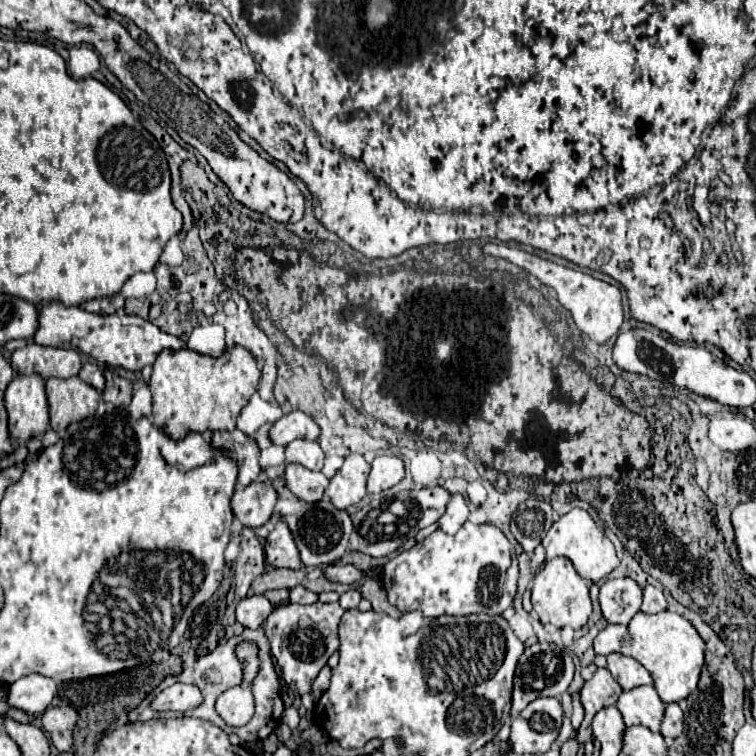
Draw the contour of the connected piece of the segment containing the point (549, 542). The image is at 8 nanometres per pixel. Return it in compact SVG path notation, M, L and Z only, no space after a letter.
M573 508L571 512L567 512L559 520L555 520L553 526L549 528L547 536L543 538L543 546L547 550L547 560L557 558L557 556L569 558L573 562L575 570L579 572L579 576L585 580L597 582L597 580L609 576L619 566L619 558L615 554L613 542L603 534L603 528L597 526L595 520L589 516L589 512L583 508Z

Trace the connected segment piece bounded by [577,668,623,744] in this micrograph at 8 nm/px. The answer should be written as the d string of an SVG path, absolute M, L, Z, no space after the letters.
M597 668L595 676L591 680L585 682L583 690L581 690L581 704L585 708L585 720L577 732L577 740L581 744L585 744L587 740L593 738L591 734L591 720L593 716L605 708L617 702L617 696L621 694L621 686L617 684L617 680L611 676L611 672L607 668Z

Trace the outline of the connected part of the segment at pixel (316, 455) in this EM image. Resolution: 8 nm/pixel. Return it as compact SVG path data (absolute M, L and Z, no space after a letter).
M293 440L285 446L287 462L303 464L309 470L321 470L325 454L317 440Z

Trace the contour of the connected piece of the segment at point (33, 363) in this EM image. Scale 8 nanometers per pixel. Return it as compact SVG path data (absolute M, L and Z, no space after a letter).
M29 342L11 354L11 366L19 374L39 374L41 378L71 378L81 370L81 356L75 350L39 346Z

